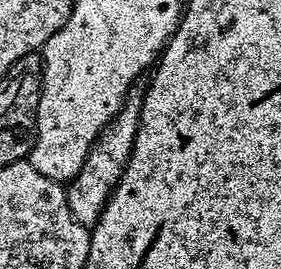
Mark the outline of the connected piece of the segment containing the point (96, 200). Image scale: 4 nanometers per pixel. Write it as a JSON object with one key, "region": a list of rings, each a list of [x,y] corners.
{"region":[[[129,97],[125,99],[124,106],[108,122],[108,126],[97,137],[92,148],[88,150],[88,156],[82,169],[73,179],[67,180],[68,208],[83,227],[91,229],[96,226],[96,222],[100,219],[102,209],[108,204],[112,190],[118,185],[118,181],[130,161],[130,153],[134,149],[134,137],[138,133],[139,124],[140,99]]]}

